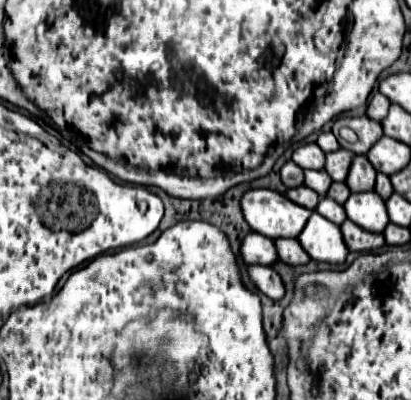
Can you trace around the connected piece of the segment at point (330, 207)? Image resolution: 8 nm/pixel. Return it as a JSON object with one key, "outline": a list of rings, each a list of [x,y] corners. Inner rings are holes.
{"outline":[[[321,197],[321,199],[319,199],[319,203],[317,203],[315,211],[317,211],[319,215],[327,217],[329,221],[333,221],[335,225],[341,225],[341,223],[347,219],[347,215],[345,215],[345,209],[343,209],[343,207],[341,207],[337,201],[333,201],[333,199],[327,199],[327,197]]]}

